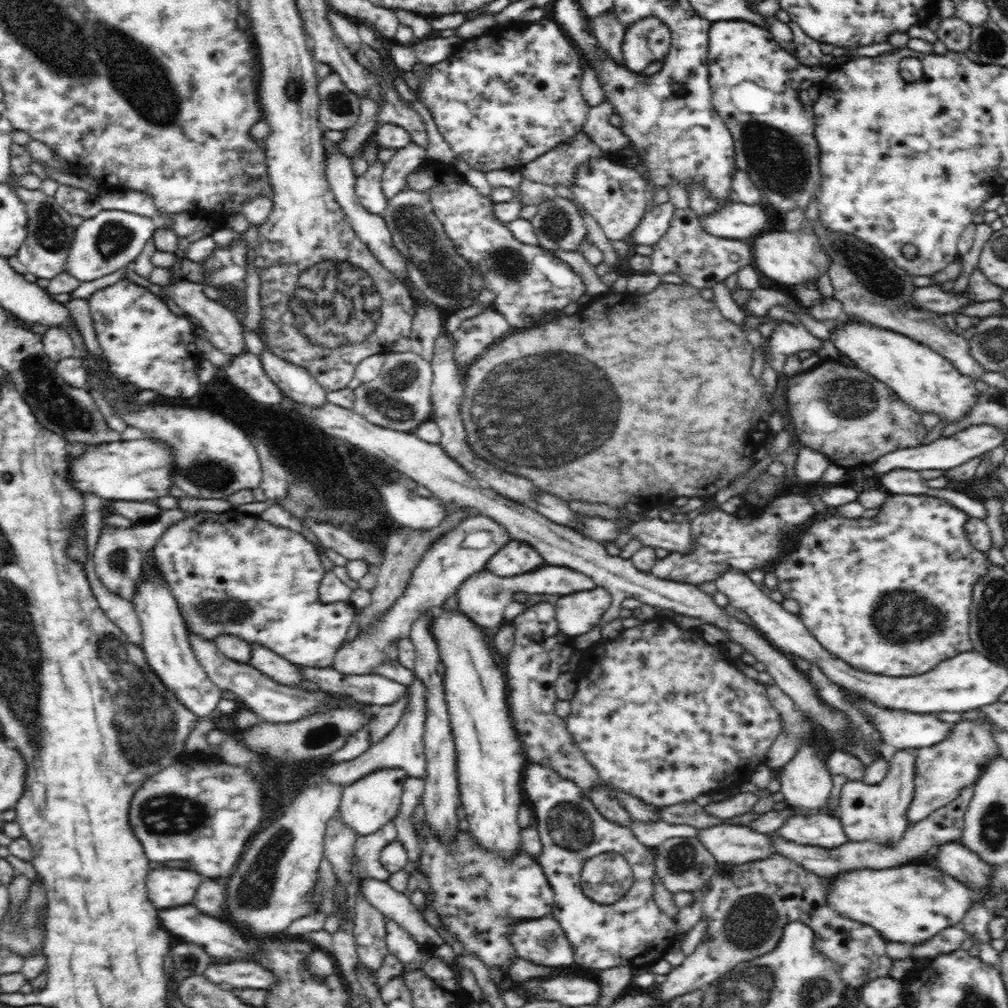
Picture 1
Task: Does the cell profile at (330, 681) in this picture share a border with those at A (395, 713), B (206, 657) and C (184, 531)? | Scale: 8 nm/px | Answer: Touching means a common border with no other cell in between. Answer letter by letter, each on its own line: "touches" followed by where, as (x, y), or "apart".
A: touches (390, 703)
B: touches (361, 701)
C: touches (313, 667)

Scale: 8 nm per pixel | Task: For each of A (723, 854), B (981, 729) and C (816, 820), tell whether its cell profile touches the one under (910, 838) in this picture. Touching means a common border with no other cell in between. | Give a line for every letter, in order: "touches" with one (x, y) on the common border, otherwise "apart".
A: touches (771, 843)
B: touches (942, 805)
C: touches (809, 844)

